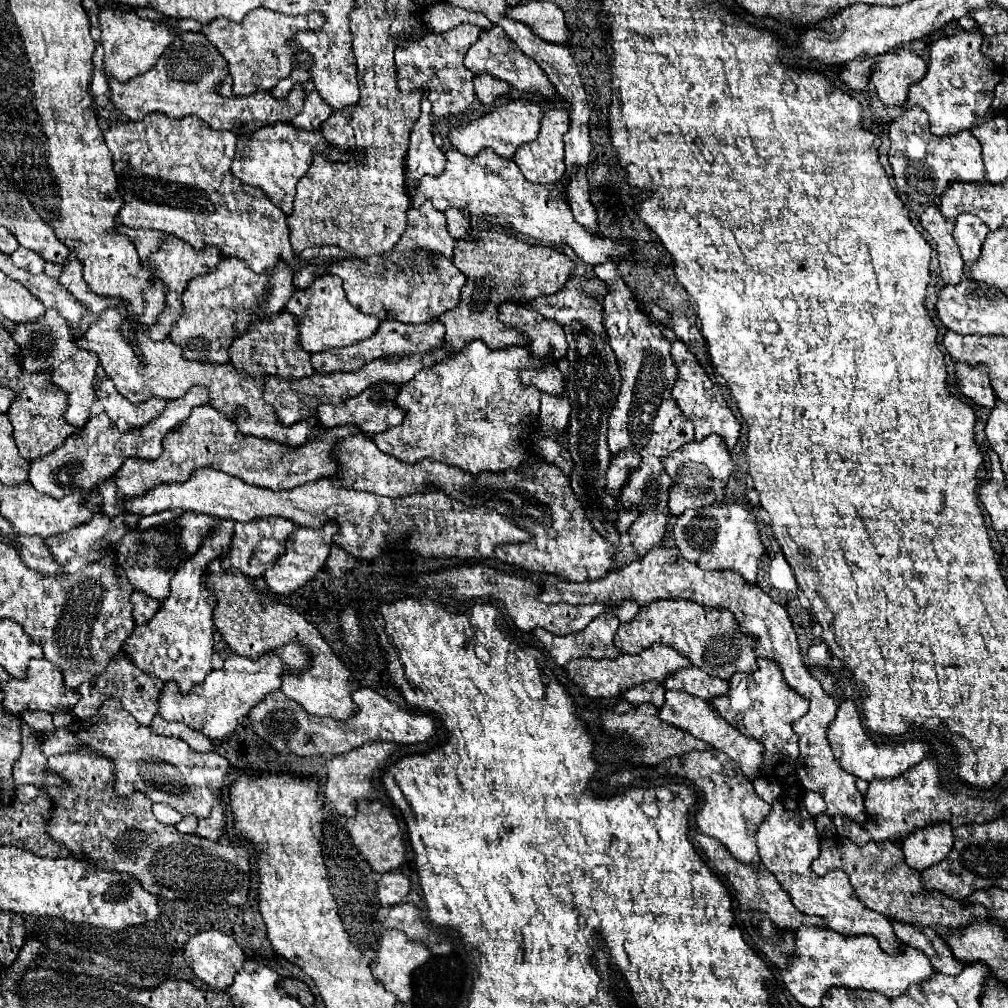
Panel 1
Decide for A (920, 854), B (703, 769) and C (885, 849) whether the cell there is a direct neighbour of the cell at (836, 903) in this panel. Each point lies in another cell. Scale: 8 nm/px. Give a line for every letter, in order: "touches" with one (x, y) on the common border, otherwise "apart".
A: apart
B: touches (757, 831)
C: touches (849, 882)

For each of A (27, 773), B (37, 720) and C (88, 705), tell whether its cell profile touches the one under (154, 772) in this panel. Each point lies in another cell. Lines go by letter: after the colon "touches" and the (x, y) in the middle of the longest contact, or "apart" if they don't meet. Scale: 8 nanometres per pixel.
A: touches (39, 748)
B: touches (50, 735)
C: touches (121, 706)

